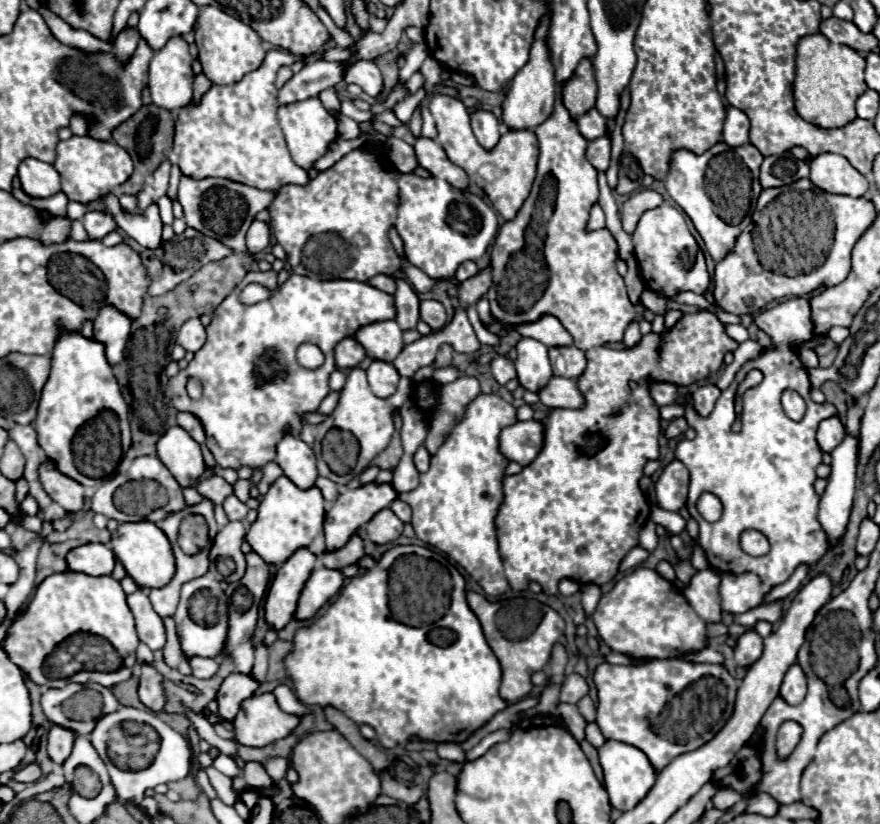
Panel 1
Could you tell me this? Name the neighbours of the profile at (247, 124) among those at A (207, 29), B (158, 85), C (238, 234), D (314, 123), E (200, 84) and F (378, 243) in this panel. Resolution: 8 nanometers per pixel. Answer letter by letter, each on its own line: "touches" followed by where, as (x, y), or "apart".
A: touches (244, 76)
B: touches (183, 107)
C: touches (231, 180)
D: touches (286, 144)
E: touches (202, 96)
F: touches (292, 184)

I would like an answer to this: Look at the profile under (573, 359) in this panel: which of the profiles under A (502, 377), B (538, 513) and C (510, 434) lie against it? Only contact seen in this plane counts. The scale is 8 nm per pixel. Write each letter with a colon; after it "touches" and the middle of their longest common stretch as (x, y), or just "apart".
A: apart
B: touches (585, 367)
C: apart

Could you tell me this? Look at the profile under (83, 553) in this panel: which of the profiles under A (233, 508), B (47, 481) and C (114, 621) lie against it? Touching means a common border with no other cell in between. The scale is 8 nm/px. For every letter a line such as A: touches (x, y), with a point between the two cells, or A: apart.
A: apart
B: apart
C: touches (89, 574)

